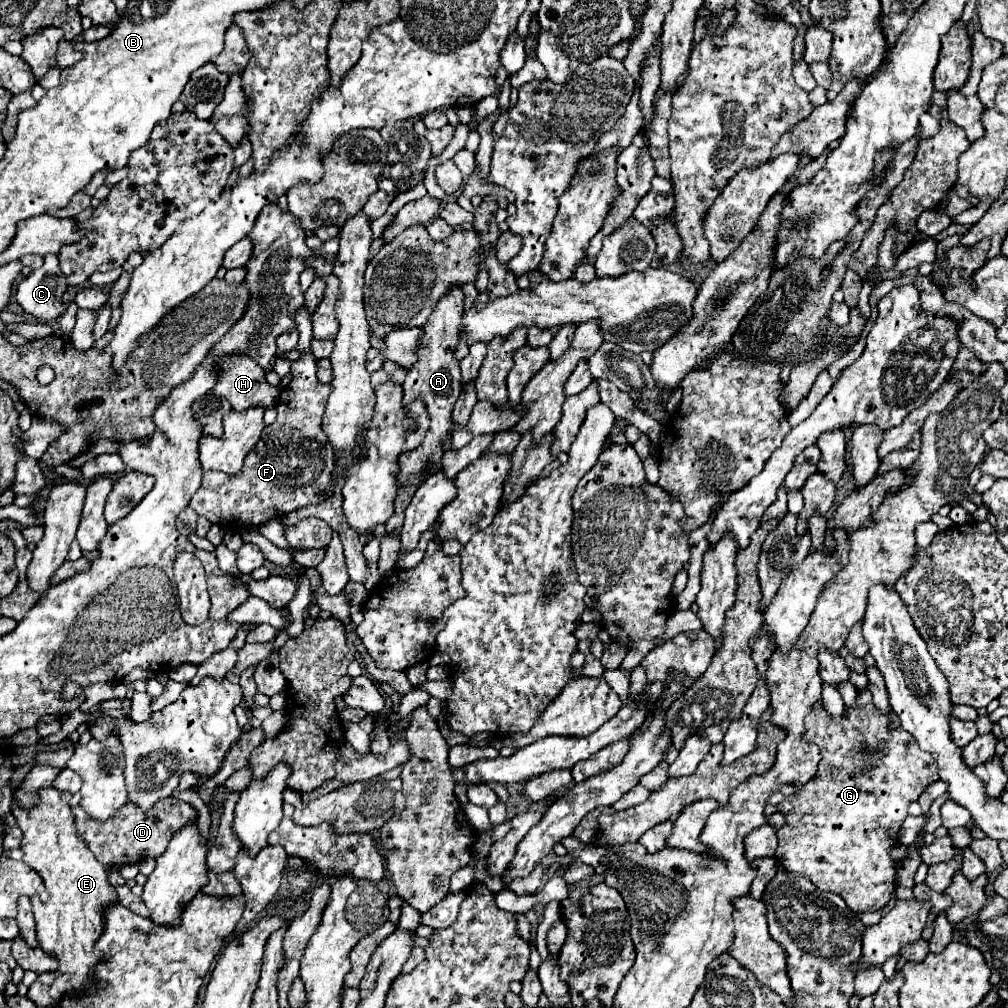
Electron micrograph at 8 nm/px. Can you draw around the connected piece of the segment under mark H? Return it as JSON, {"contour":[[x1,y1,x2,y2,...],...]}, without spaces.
{"contour":[[232,356,230,360,222,360,222,368,224,368,224,372,222,372,218,384,212,388,212,392,218,396,224,396,232,404,232,410,244,412,246,408,270,408,276,404,278,388,268,384,266,372,258,364,254,364,254,360,248,360,242,356]]}

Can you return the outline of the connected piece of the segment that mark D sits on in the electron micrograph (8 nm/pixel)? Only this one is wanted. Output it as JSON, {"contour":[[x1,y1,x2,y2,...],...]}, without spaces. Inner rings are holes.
{"contour":[[174,796,160,800,150,812,138,812,138,808,134,804,126,804,116,816,112,816,106,822,86,816,86,812,82,812,80,806,74,806,72,814,74,814,78,834,84,838,88,848,94,852,98,862,104,866,122,866,122,864,142,862,146,858,158,858,168,848,172,834,178,828,182,828,182,824,186,824,186,820,194,820,198,816,190,804,186,804]]}

